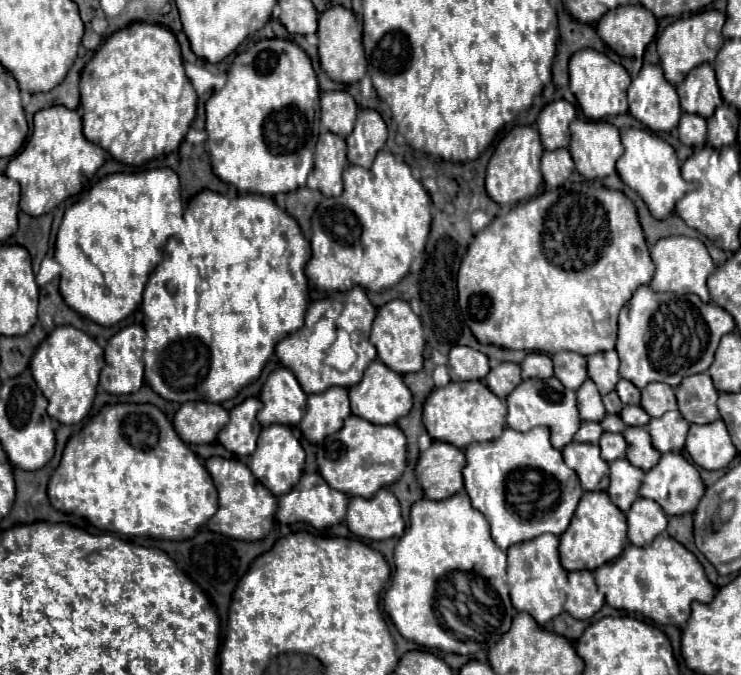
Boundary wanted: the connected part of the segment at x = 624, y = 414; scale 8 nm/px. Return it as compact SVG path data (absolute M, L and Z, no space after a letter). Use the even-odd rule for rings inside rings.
M625 405L623 411L619 413L619 417L623 419L625 425L641 425L641 427L645 427L645 425L649 423L649 419L651 419L651 417L643 411L641 405Z

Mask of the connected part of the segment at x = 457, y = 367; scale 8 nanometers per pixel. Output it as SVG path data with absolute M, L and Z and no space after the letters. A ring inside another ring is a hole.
M455 345L449 351L447 369L453 381L477 381L489 373L489 359L477 349Z

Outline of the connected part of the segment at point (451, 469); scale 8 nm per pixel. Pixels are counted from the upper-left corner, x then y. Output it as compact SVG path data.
M433 441L433 445L419 455L415 475L417 475L419 485L425 491L425 497L439 501L439 499L445 499L463 491L463 475L461 475L463 467L465 467L465 455L459 447L451 443L443 443L443 441Z

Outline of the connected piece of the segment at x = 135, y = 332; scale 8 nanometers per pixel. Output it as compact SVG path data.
M129 325L115 333L105 347L105 367L99 385L113 395L135 393L143 385L143 347L145 329Z

